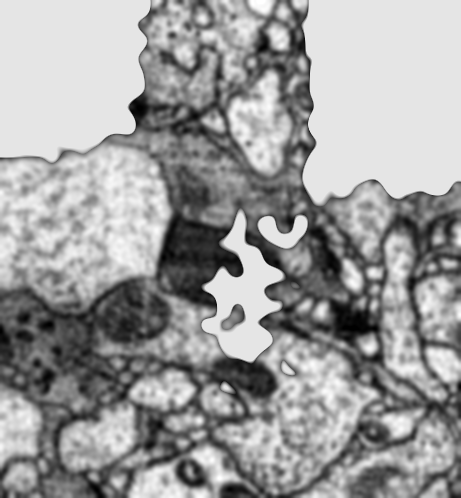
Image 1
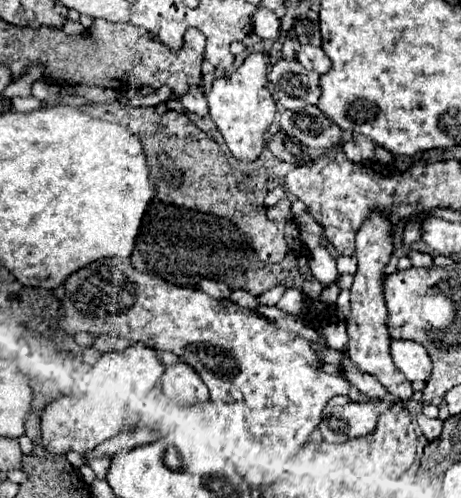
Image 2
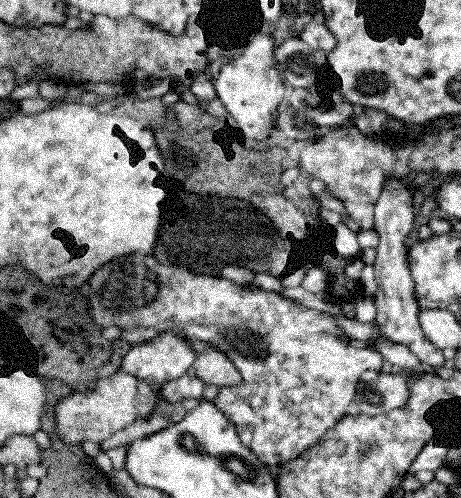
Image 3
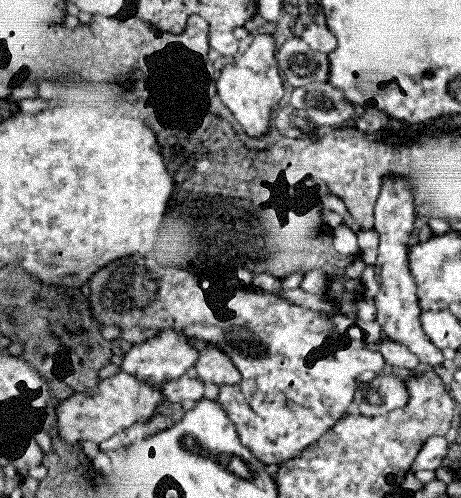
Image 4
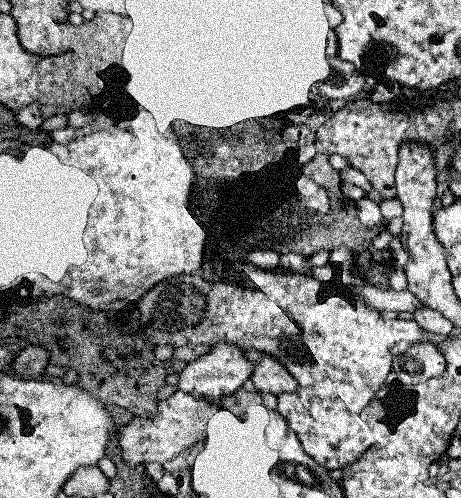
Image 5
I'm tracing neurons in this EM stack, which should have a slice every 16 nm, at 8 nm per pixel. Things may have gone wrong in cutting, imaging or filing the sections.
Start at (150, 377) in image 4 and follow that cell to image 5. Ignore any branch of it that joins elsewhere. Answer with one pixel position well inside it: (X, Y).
(222, 371)

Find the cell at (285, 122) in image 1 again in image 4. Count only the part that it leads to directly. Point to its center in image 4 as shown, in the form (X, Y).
(251, 88)

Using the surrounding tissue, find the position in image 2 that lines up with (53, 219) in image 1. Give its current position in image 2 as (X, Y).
(29, 190)

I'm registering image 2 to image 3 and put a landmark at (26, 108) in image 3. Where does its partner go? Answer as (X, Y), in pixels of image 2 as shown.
(17, 106)

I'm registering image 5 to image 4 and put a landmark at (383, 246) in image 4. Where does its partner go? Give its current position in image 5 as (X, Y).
(407, 214)

